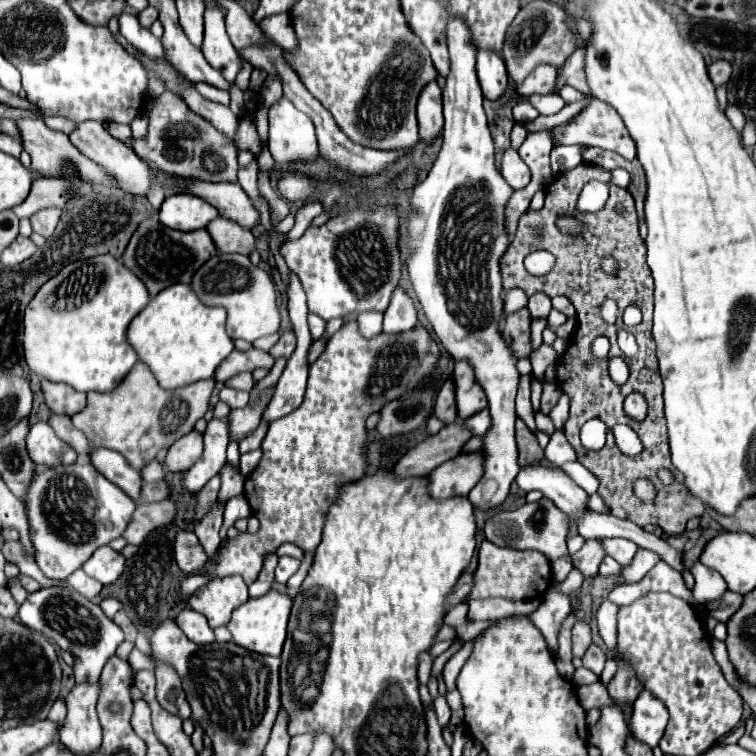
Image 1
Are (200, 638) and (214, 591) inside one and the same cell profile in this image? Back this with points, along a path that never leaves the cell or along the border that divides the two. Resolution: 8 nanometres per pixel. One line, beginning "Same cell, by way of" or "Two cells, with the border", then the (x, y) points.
Two cells, with the border (187, 605), (195, 610), (195, 612), (203, 614), (207, 618), (209, 626), (214, 629)

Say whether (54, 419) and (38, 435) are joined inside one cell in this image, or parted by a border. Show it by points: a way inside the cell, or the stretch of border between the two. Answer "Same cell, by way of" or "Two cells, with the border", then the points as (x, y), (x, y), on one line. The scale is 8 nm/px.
Two cells, with the border (48, 421), (49, 426), (53, 428), (55, 434), (57, 434), (57, 436), (59, 436), (61, 440), (64, 440), (67, 444), (70, 444), (80, 457)

